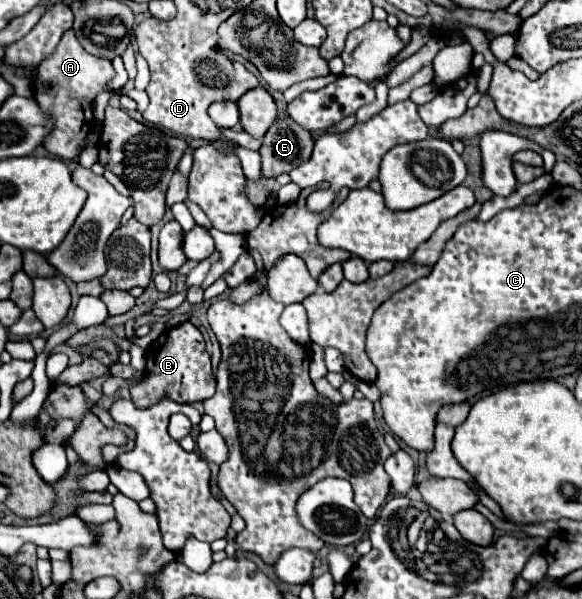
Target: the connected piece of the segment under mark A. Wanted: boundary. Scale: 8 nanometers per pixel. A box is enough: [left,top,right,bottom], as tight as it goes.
[33,29,115,161]

